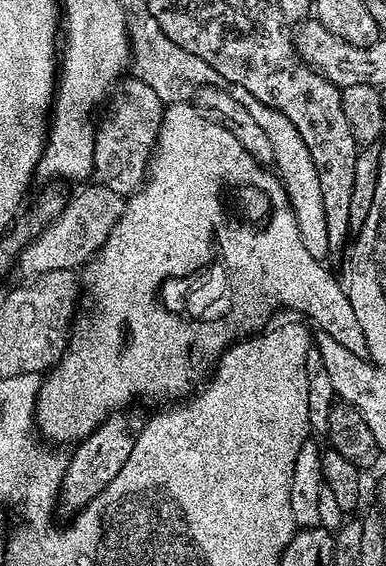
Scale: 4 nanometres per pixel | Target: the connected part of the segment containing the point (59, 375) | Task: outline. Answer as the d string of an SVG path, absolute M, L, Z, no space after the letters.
M187 101L166 104L161 121L161 133L155 142L155 154L151 156L151 165L146 180L143 186L126 200L117 225L109 233L109 237L103 248L99 250L98 255L91 260L86 268L88 271L87 283L85 279L85 291L86 294L87 291L91 294L91 319L85 320L80 327L78 324L74 328L73 350L64 351L63 358L50 371L46 372L45 378L40 382L39 396L35 402L35 425L38 434L44 440L55 445L63 445L59 443L78 444L86 435L92 435L107 419L107 416L130 408L127 406L134 399L152 399L155 403L169 403L165 405L171 405L176 401L183 401L194 396L204 386L205 380L214 372L219 359L232 346L231 335L223 332L223 323L219 323L219 327L211 327L211 323L179 323L179 319L171 319L171 315L163 315L163 311L159 311L159 307L156 307L156 300L159 292L164 290L166 283L163 282L166 279L181 281L177 279L191 279L198 276L199 272L195 267L199 269L200 263L211 263L211 259L219 259L219 267L215 267L215 271L219 271L219 275L243 275L243 287L239 287L239 291L243 291L243 303L239 303L239 307L235 307L235 311L239 311L239 319L243 319L243 327L239 327L239 331L244 331L247 337L262 332L268 326L266 323L270 321L274 311L288 307L291 311L300 311L301 314L308 315L308 317L303 317L310 320L316 328L319 326L318 330L322 334L333 337L333 341L345 345L345 349L349 349L349 353L357 353L357 357L362 359L368 358L365 333L361 330L361 325L357 325L357 313L353 313L350 297L347 296L347 292L342 286L339 288L335 284L334 277L311 256L311 251L307 248L302 233L299 232L299 219L295 216L294 209L291 208L292 196L287 194L286 186L278 174L272 173L270 170L267 172L267 170L268 168L264 164L260 163L241 145L241 141L237 141L237 137L233 137L233 133L229 133L229 129L225 129L220 123L215 123L207 118L198 107Z

